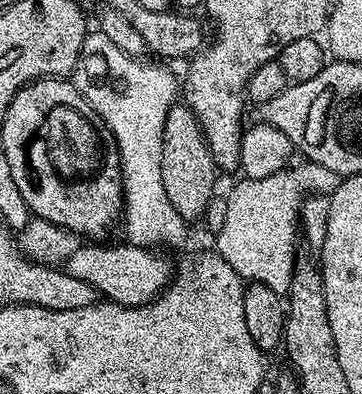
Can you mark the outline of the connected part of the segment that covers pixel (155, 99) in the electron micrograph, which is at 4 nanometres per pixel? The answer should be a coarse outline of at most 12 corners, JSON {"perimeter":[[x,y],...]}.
{"perimeter":[[85,37],[75,74],[120,152],[127,244],[190,225],[162,187],[162,131],[178,77]]}

